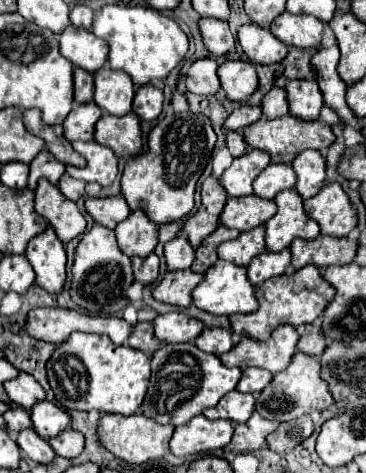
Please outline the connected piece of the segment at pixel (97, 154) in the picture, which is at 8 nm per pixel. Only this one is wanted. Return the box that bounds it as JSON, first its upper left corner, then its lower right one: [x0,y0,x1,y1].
[66,142,118,187]

